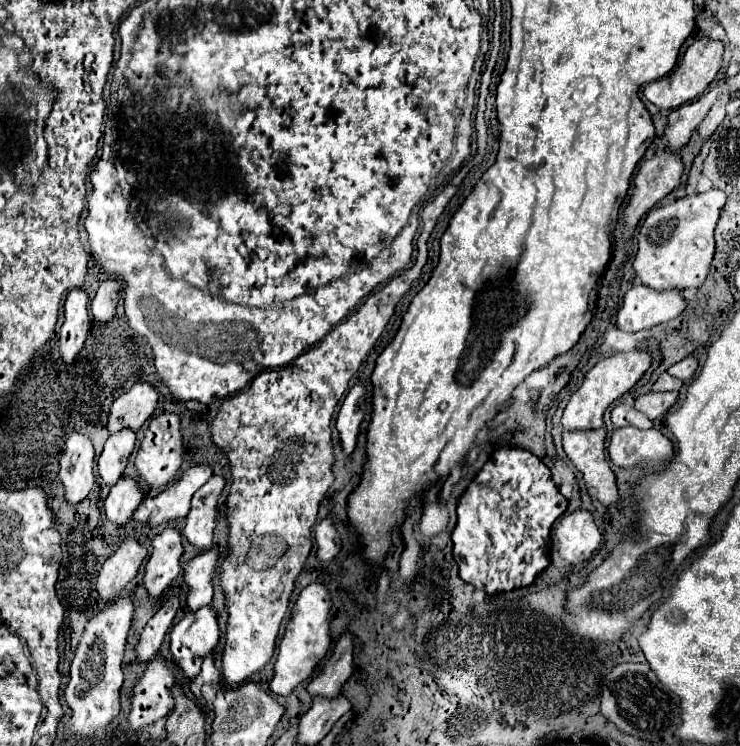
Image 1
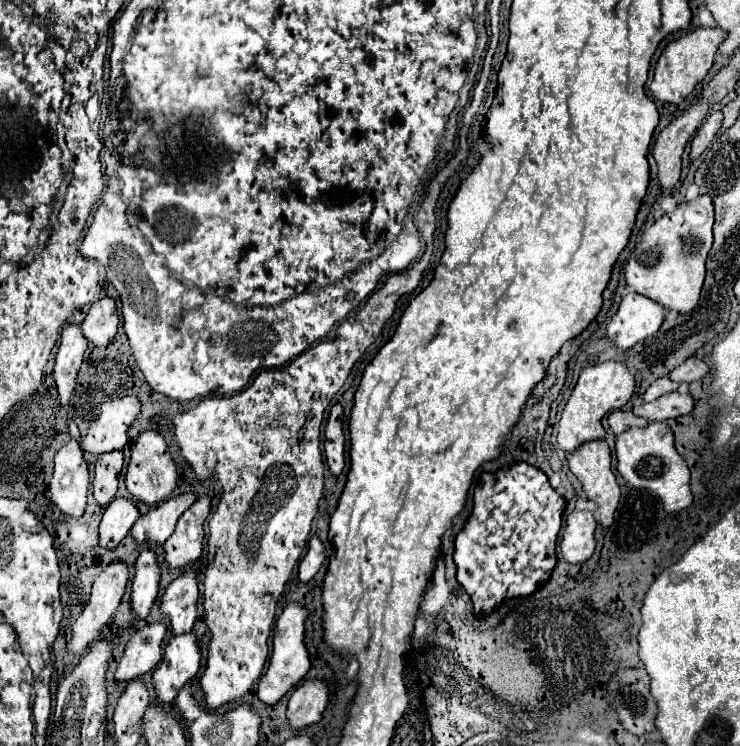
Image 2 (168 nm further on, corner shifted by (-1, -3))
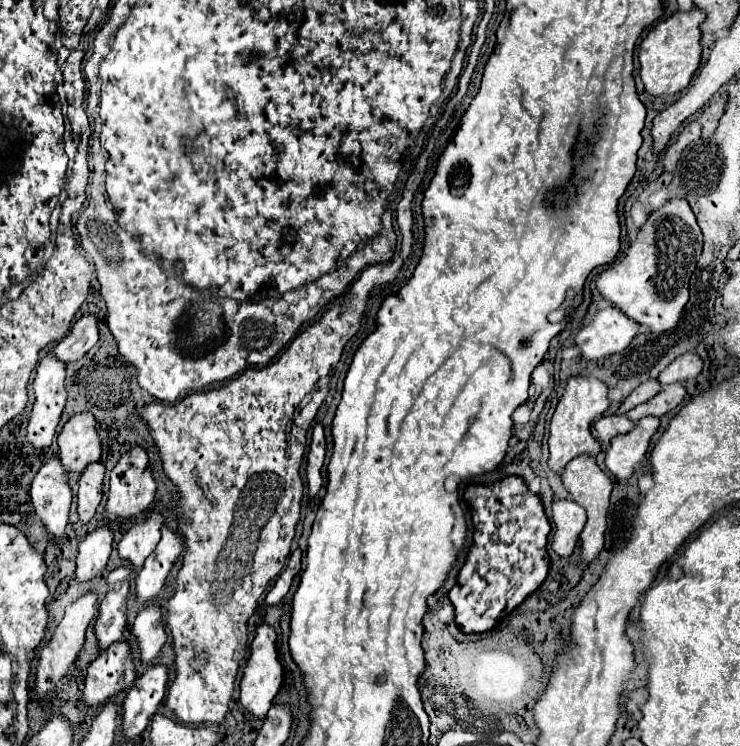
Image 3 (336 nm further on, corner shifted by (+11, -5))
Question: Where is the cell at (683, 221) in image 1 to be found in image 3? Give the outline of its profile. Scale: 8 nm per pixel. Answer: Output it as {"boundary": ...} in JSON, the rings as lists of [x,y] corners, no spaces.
{"boundary":[[[670,199],[664,207],[650,213],[648,221],[642,225],[636,241],[626,251],[626,257],[620,263],[614,263],[600,273],[596,287],[614,307],[622,309],[630,319],[640,325],[646,325],[654,333],[664,333],[676,327],[684,305],[688,303],[688,281],[696,269],[696,261],[702,253],[702,233],[696,223],[696,215],[684,199]]]}

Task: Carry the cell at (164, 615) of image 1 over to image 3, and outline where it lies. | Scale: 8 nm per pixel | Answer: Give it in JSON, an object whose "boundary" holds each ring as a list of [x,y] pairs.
{"boundary":[[[120,639],[98,655],[88,667],[84,703],[102,705],[136,681],[130,641]]]}

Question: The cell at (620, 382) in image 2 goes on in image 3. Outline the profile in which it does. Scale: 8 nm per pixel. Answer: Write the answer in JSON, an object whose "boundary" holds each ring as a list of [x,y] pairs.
{"boundary":[[[576,375],[576,377],[568,379],[566,391],[564,391],[562,399],[558,401],[552,421],[550,421],[550,437],[548,437],[550,461],[548,461],[548,465],[552,471],[562,473],[564,467],[568,465],[568,461],[574,459],[576,455],[582,455],[582,453],[596,455],[600,451],[598,441],[590,433],[590,425],[592,425],[592,421],[602,417],[602,413],[608,407],[610,407],[610,399],[608,399],[606,383],[602,383],[600,379],[596,379],[592,375]]]}

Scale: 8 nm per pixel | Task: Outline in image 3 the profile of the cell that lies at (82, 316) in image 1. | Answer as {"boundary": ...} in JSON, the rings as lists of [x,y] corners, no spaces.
{"boundary":[[[48,351],[38,369],[36,369],[36,377],[34,377],[34,393],[36,393],[36,401],[34,401],[34,407],[32,407],[32,413],[30,413],[30,423],[28,423],[28,429],[26,429],[26,439],[38,447],[38,449],[44,449],[44,447],[50,447],[52,441],[56,439],[56,427],[60,423],[60,415],[66,407],[66,389],[64,389],[64,377],[66,377],[66,365],[52,353]]]}

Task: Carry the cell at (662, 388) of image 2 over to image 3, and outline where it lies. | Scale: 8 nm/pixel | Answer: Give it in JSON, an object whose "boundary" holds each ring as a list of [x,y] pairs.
{"boundary":[[[650,379],[648,383],[642,383],[640,387],[636,387],[636,391],[632,391],[632,393],[622,401],[622,405],[620,405],[620,409],[618,409],[618,415],[624,415],[624,413],[630,411],[632,407],[636,407],[636,405],[652,399],[660,389],[662,389],[662,385],[660,385],[656,379]]]}

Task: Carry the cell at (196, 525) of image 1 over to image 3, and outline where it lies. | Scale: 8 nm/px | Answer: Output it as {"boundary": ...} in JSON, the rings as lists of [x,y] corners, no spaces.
{"boundary":[[[164,525],[158,547],[146,559],[142,571],[138,571],[136,575],[136,595],[142,603],[154,599],[164,587],[168,573],[172,571],[176,559],[182,555],[182,549],[182,537],[174,533],[168,525]]]}

